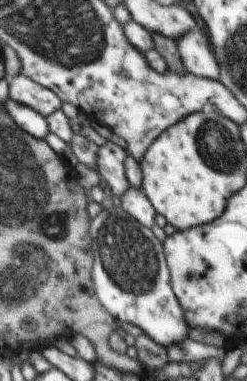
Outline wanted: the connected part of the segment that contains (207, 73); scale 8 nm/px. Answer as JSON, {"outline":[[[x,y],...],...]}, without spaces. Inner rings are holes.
{"outline":[[[199,28],[176,40],[177,49],[188,72],[194,76],[218,81],[221,75],[211,42]]]}

